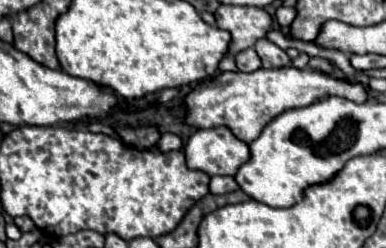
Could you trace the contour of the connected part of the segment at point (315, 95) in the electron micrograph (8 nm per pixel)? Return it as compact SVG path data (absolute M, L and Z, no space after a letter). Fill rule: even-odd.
M258 68L256 72L220 72L214 78L208 78L200 82L194 90L190 90L184 98L186 108L186 124L194 128L214 128L214 126L226 126L236 138L250 144L262 128L276 118L278 114L310 106L316 100L328 98L328 96L342 96L352 102L366 102L370 100L370 86L362 82L350 82L346 78L334 78L330 74L324 74L320 70L312 68Z

